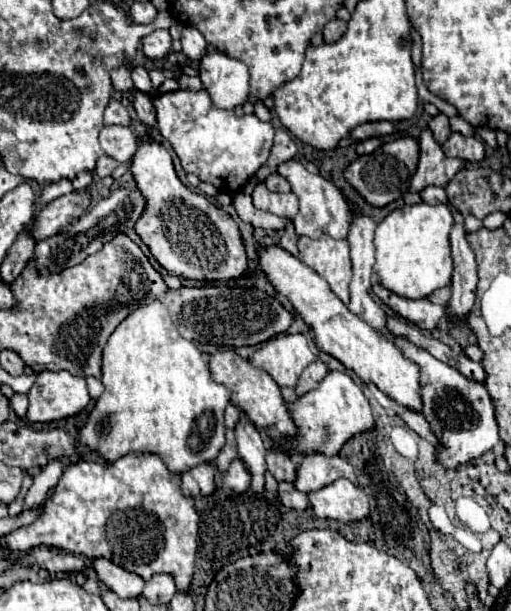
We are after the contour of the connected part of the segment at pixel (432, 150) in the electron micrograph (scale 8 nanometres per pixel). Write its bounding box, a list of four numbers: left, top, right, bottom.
[409,129,463,193]

